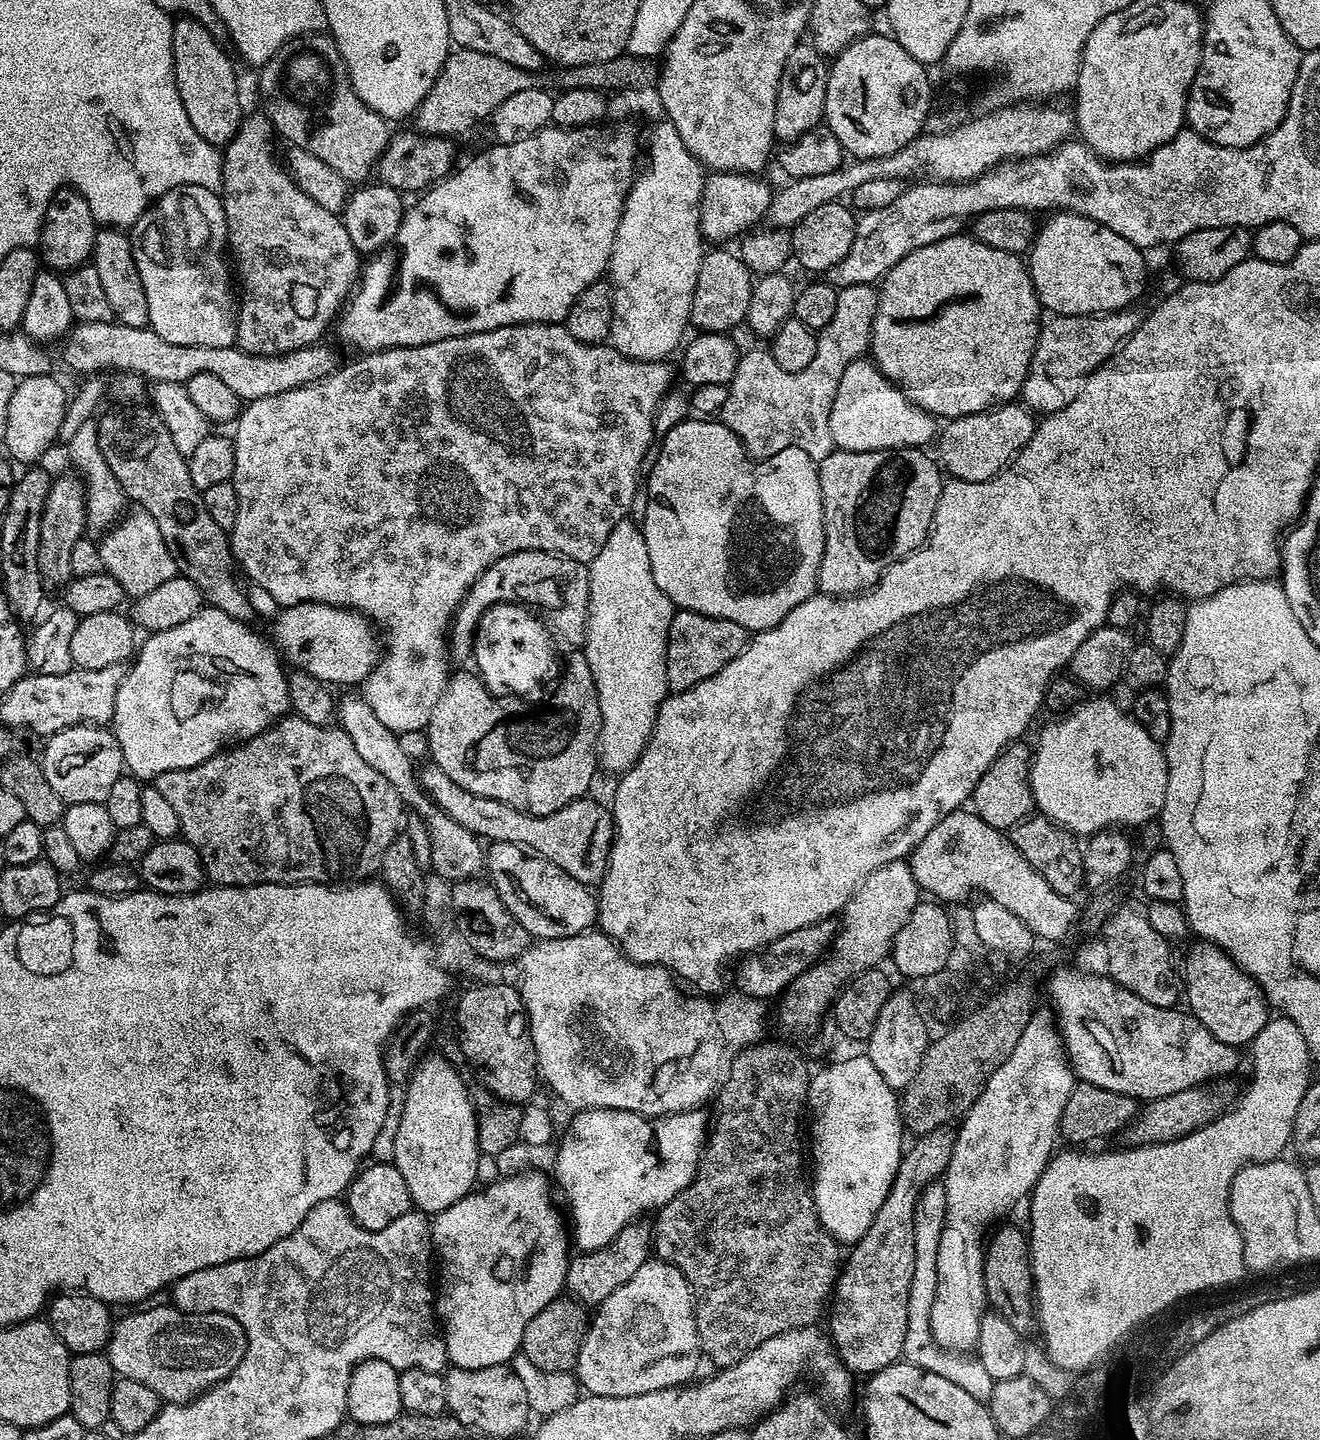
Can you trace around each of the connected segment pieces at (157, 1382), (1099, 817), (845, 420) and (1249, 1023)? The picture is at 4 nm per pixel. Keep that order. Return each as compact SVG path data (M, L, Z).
M175 1306L168 1308L148 1308L145 1312L132 1310L129 1316L115 1321L112 1337L108 1339L106 1355L112 1363L112 1371L117 1377L142 1382L150 1386L161 1401L169 1404L187 1404L189 1400L208 1391L215 1384L221 1384L242 1362L248 1349L248 1336L242 1326L232 1316L226 1314L190 1314L181 1312Z
M1085 699L1083 703L1078 704L1071 711L1065 711L1057 715L1054 720L1040 732L1040 741L1034 744L1034 755L1032 757L1032 796L1036 799L1036 808L1039 815L1047 816L1055 824L1060 824L1070 833L1080 838L1093 836L1095 832L1106 832L1109 830L1136 828L1139 824L1148 824L1159 817L1162 806L1166 802L1166 786L1168 785L1168 759L1164 756L1164 750L1161 741L1145 730L1145 728L1136 721L1136 717L1131 711L1119 708L1112 700L1091 700Z
M861 358L850 362L850 366L846 366L846 370L842 373L842 382L838 382L838 394L834 394L834 402L830 406L830 434L833 445L846 452L924 448L931 440L933 443L937 439L938 420L914 402L910 402L910 398L906 398L902 389L891 384L871 359Z
M1196 942L1184 964L1184 972L1182 968L1182 980L1192 1015L1222 1042L1251 1045L1258 1030L1262 1030L1270 1018L1270 1005L1259 984L1216 944Z

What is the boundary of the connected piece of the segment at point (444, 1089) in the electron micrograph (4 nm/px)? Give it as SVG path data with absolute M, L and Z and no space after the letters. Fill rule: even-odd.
M441 1054L425 1055L406 1085L406 1104L391 1163L406 1178L413 1205L425 1214L454 1206L477 1187L478 1146L476 1106L459 1071Z

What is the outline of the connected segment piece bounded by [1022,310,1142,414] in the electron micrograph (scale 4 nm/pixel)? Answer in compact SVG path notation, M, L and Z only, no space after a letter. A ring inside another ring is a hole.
M1125 310L1094 316L1053 315L1048 319L1043 321L1034 358L1022 389L1024 407L1036 414L1057 412L1070 406L1090 376L1108 363L1120 345L1132 337L1141 324L1142 316L1136 310Z

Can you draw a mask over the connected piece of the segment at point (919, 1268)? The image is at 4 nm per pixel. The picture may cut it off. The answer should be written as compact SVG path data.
M943 1183L927 1184L918 1198L918 1206L914 1214L914 1278L910 1282L910 1302L906 1316L906 1342L904 1343L903 1359L922 1370L930 1370L930 1374L942 1374L942 1378L954 1382L954 1386L962 1386L962 1390L966 1390L966 1394L971 1394L973 1398L986 1402L992 1393L994 1381L990 1378L990 1374L986 1374L982 1362L976 1359L975 1355L961 1354L950 1348L943 1348L934 1338L930 1326L930 1312L934 1310L934 1296L938 1294L938 1270L936 1269L938 1266L938 1244L942 1238L945 1218L946 1190Z

